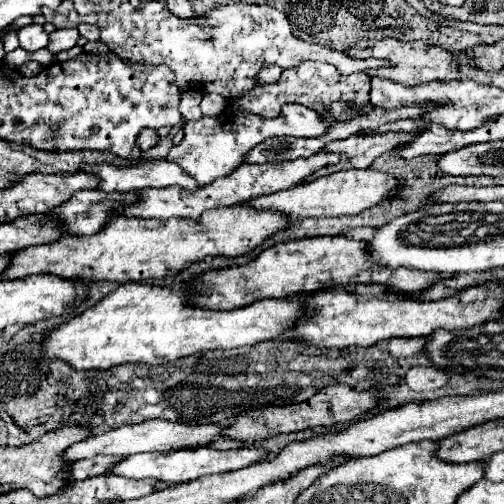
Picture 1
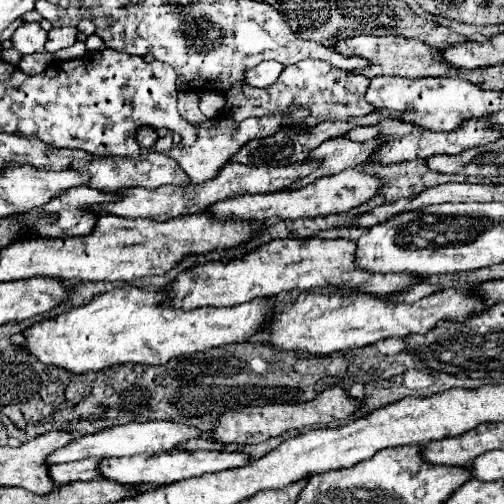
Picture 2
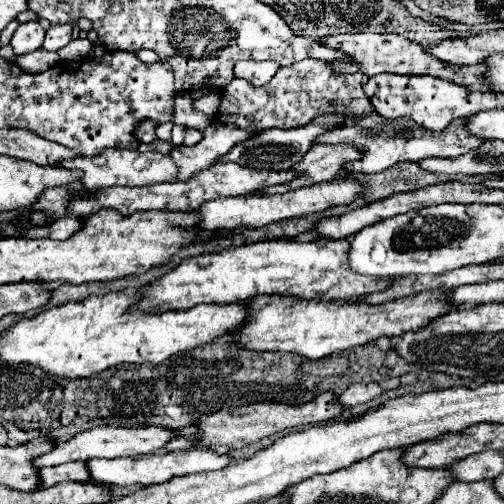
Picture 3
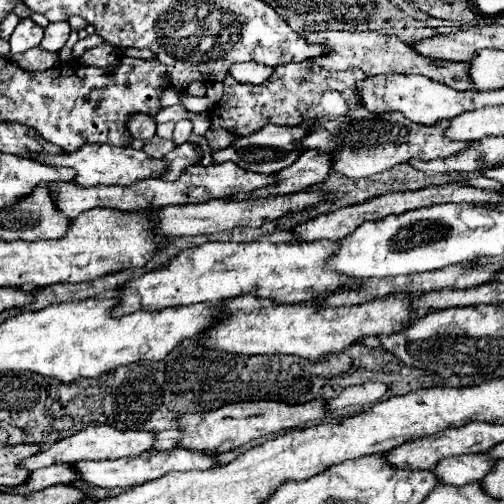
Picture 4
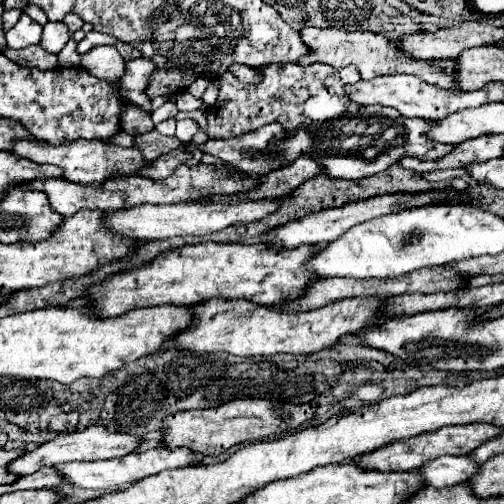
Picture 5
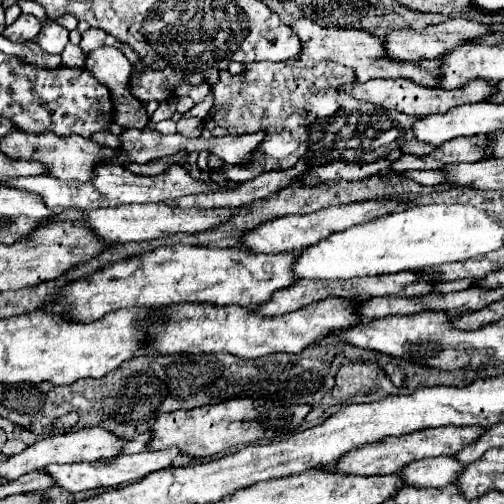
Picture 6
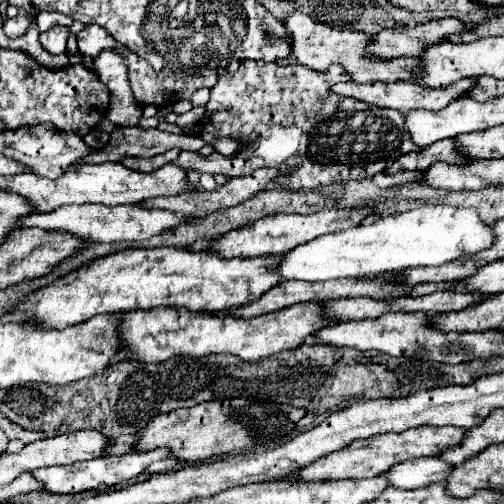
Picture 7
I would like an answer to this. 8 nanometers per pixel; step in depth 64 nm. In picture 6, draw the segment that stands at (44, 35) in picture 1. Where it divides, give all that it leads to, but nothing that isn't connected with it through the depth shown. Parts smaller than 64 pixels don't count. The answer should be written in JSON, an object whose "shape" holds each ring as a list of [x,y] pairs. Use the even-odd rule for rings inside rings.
{"shape":[[[20,14],[20,18],[18,18],[12,26],[8,26],[8,28],[4,30],[4,36],[6,36],[8,40],[12,40],[12,42],[36,40],[40,28],[42,28],[42,24],[40,24],[34,16],[30,16],[30,14]]]}

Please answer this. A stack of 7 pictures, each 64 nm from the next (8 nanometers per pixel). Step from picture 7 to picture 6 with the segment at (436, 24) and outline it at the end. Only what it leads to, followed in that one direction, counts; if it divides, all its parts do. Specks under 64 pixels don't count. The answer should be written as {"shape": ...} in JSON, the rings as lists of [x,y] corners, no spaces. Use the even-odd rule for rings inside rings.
{"shape":[[[450,18],[444,24],[438,26],[428,26],[424,30],[394,30],[392,34],[386,36],[386,48],[388,48],[388,56],[394,56],[396,60],[432,60],[432,58],[440,58],[444,56],[448,50],[452,52],[452,48],[458,48],[466,42],[472,42],[476,38],[482,38],[486,34],[492,34],[490,26],[484,26],[480,22],[474,20],[464,20],[464,18]]]}

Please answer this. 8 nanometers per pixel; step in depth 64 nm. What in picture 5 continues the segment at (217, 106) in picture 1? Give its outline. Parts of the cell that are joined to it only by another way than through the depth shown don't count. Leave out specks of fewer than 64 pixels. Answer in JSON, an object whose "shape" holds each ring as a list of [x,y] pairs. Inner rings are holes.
{"shape":[[[178,92],[176,106],[178,106],[178,110],[198,110],[198,108],[202,108],[202,100],[194,98],[190,92]]]}

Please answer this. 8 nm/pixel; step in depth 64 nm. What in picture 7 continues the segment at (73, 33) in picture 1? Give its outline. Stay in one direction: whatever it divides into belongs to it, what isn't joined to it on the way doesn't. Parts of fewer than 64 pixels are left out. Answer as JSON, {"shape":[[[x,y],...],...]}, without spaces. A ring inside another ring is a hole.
{"shape":[[[54,26],[54,28],[46,30],[46,32],[40,32],[40,44],[50,54],[64,54],[68,36],[70,36],[70,28]]]}

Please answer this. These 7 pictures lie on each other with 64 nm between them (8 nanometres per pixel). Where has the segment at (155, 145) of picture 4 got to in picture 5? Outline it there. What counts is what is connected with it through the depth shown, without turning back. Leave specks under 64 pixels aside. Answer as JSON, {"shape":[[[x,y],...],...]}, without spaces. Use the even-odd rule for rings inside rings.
{"shape":[[[156,130],[136,136],[136,148],[142,152],[142,156],[146,160],[156,160],[162,154],[168,154],[168,152],[180,148],[180,146],[182,146],[182,142],[176,136],[172,136],[172,138],[170,136],[162,136]]]}

